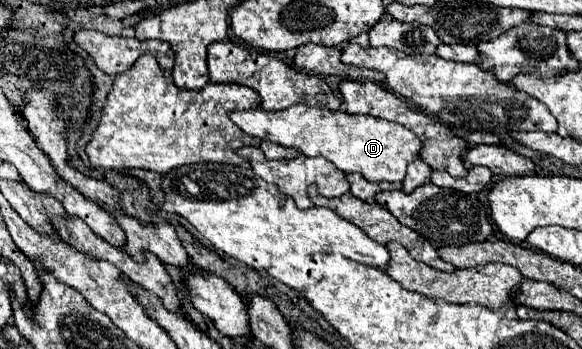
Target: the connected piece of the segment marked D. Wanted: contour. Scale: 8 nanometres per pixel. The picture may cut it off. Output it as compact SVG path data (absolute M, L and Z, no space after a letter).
M296 104L296 106L290 106L290 108L280 110L280 112L268 112L268 110L262 110L262 108L234 110L234 112L230 112L230 120L250 136L256 136L260 140L270 140L270 142L282 144L286 148L296 148L304 156L324 156L338 170L342 170L346 174L348 172L358 172L370 182L382 182L382 180L402 182L408 162L416 160L416 154L422 148L422 142L408 128L402 128L400 124L380 120L380 118L374 118L374 116L346 114L342 110L332 112L332 110L324 110L324 108L310 108L306 104Z

